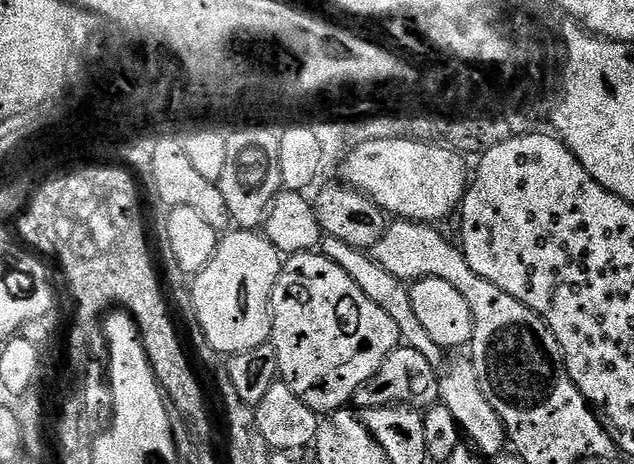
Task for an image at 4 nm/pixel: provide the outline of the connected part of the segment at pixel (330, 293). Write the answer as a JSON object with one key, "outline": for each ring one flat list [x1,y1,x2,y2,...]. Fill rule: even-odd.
{"outline":[[316,250,293,252,283,261,272,291,271,309,270,343,276,352,279,379,318,414,335,412,337,408,345,407,358,386,365,384,401,343,394,318,390,318,382,306,366,298,354,278,342,270,342,266]]}

